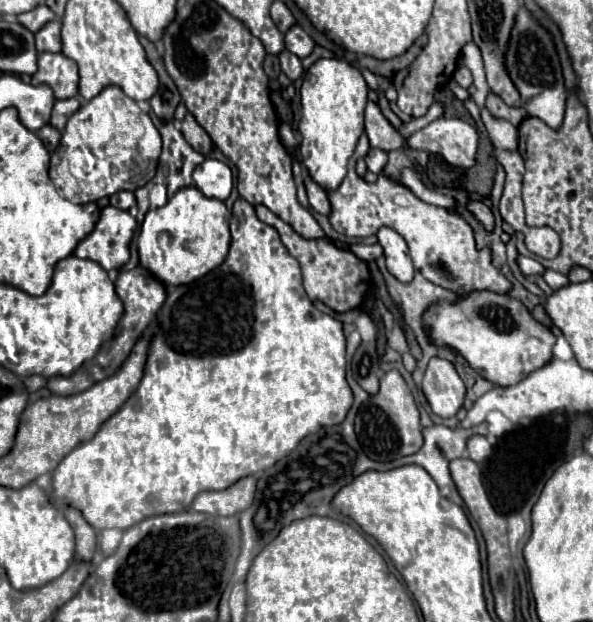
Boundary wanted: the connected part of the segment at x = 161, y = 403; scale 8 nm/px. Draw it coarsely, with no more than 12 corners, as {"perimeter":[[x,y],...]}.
{"perimeter":[[238,199],[52,477],[94,529],[340,425],[342,323]]}

